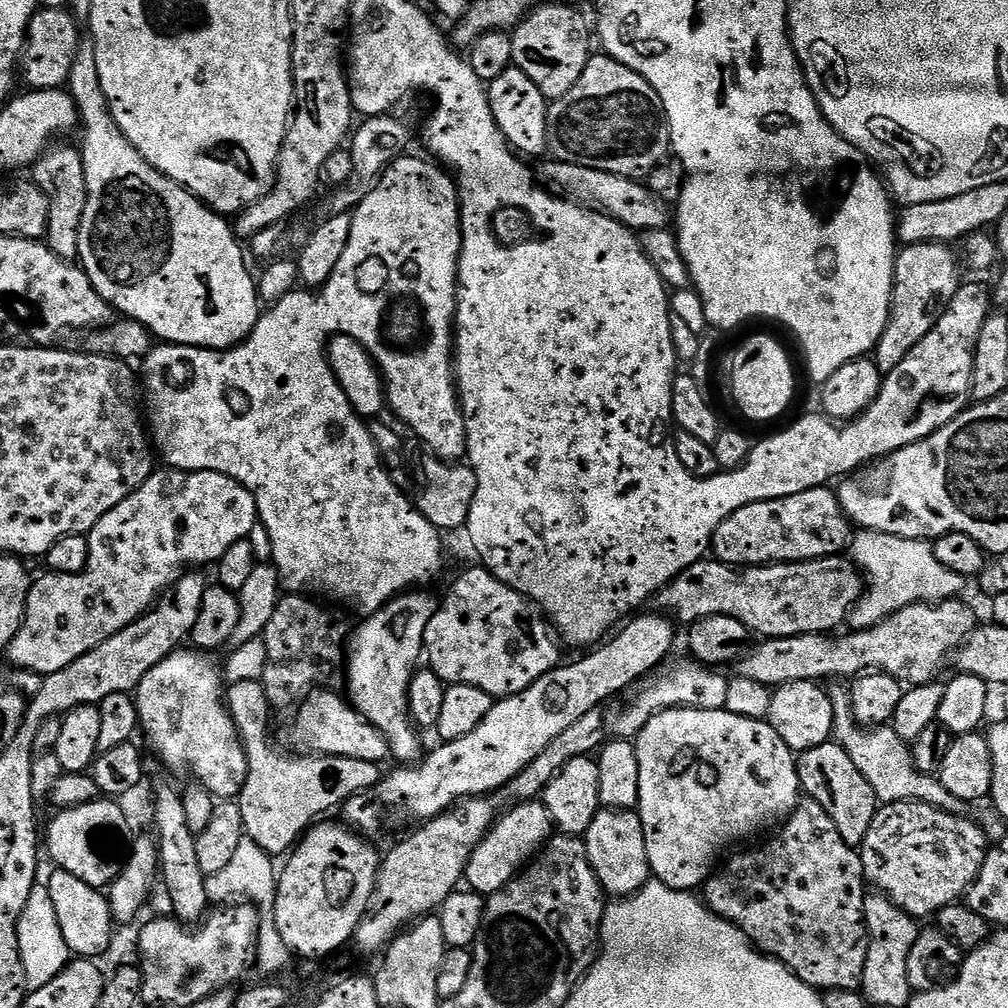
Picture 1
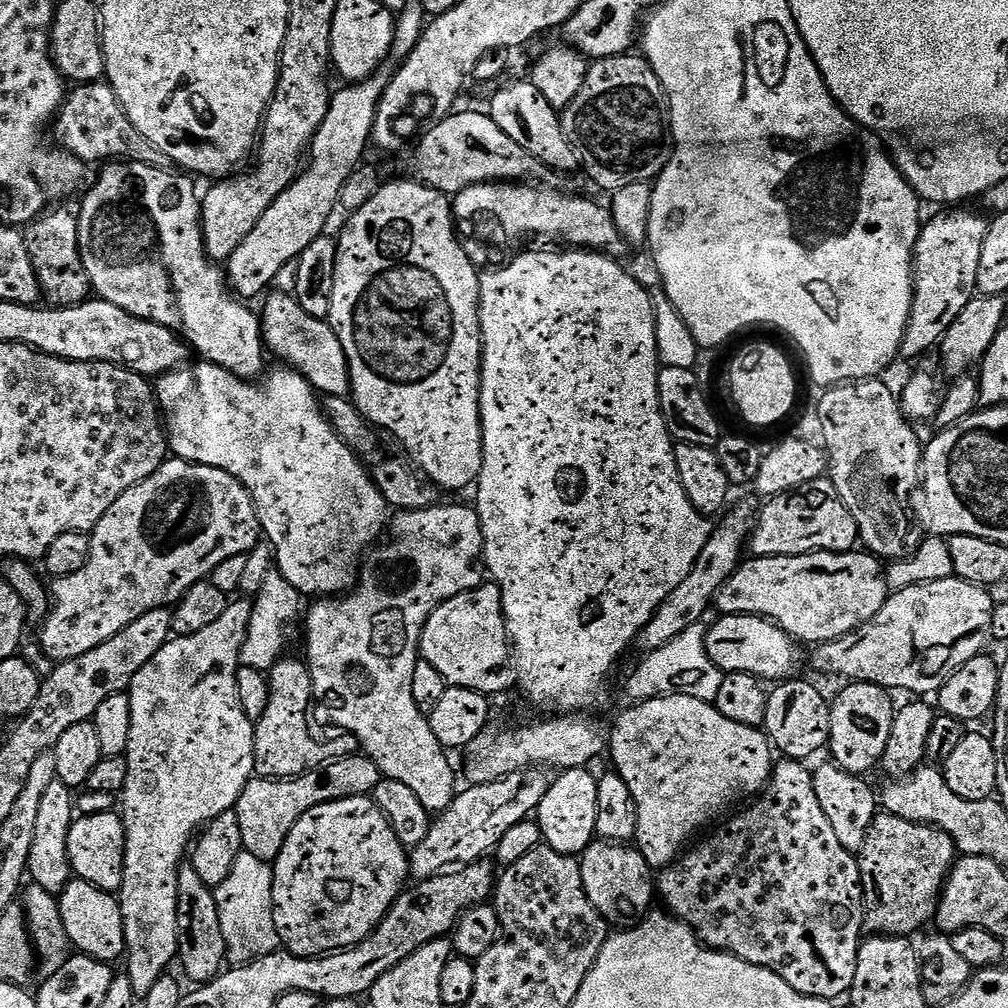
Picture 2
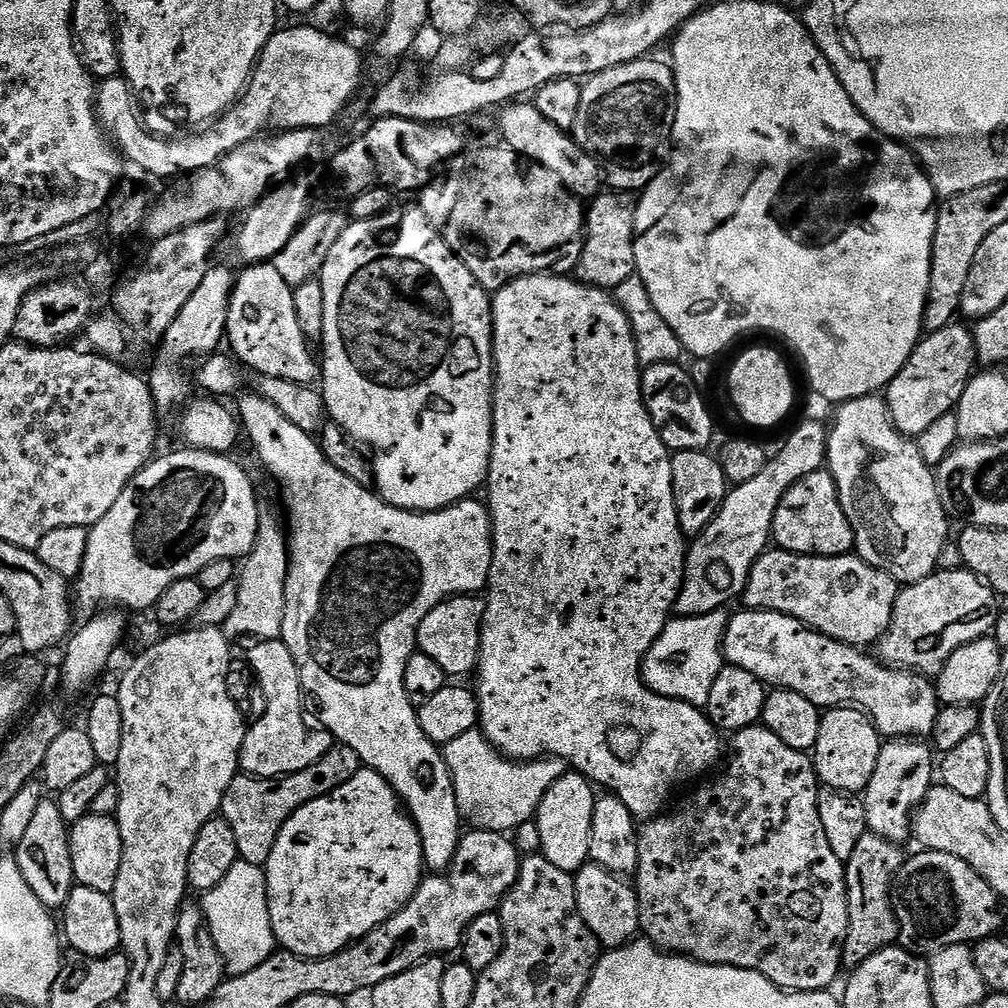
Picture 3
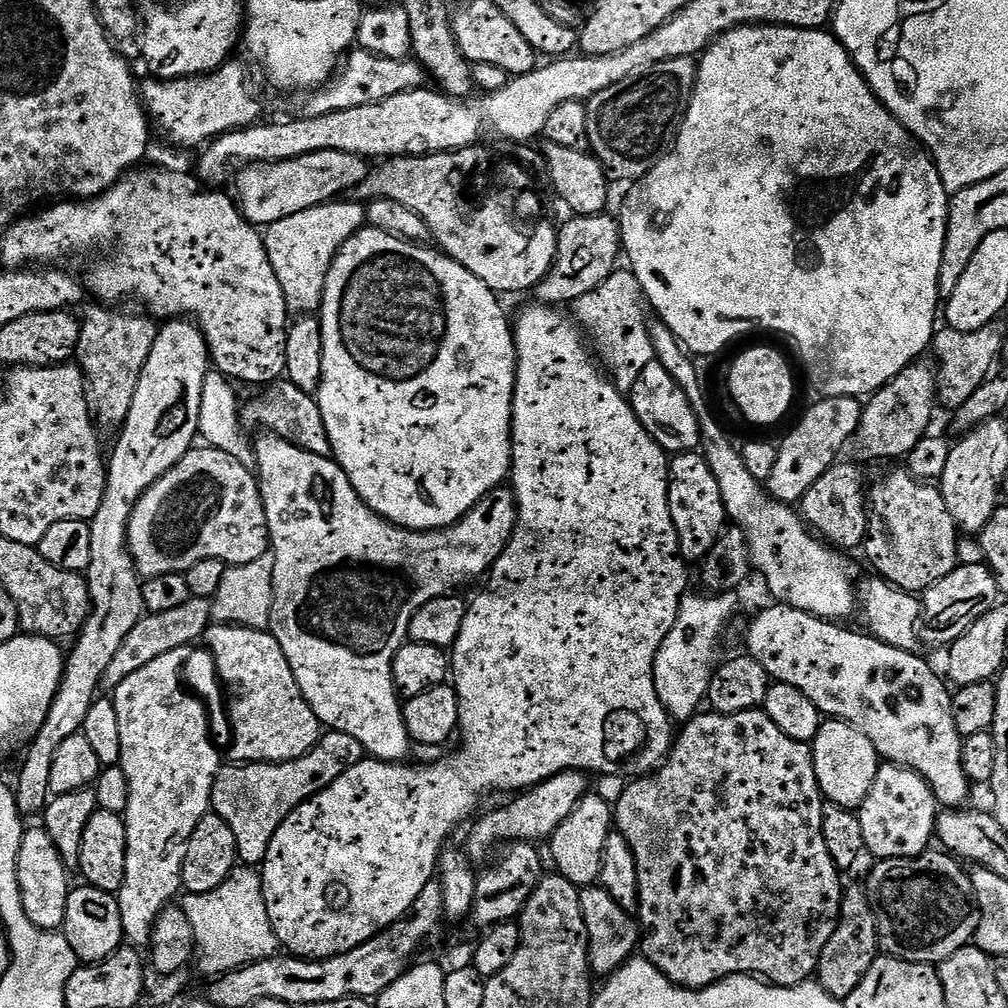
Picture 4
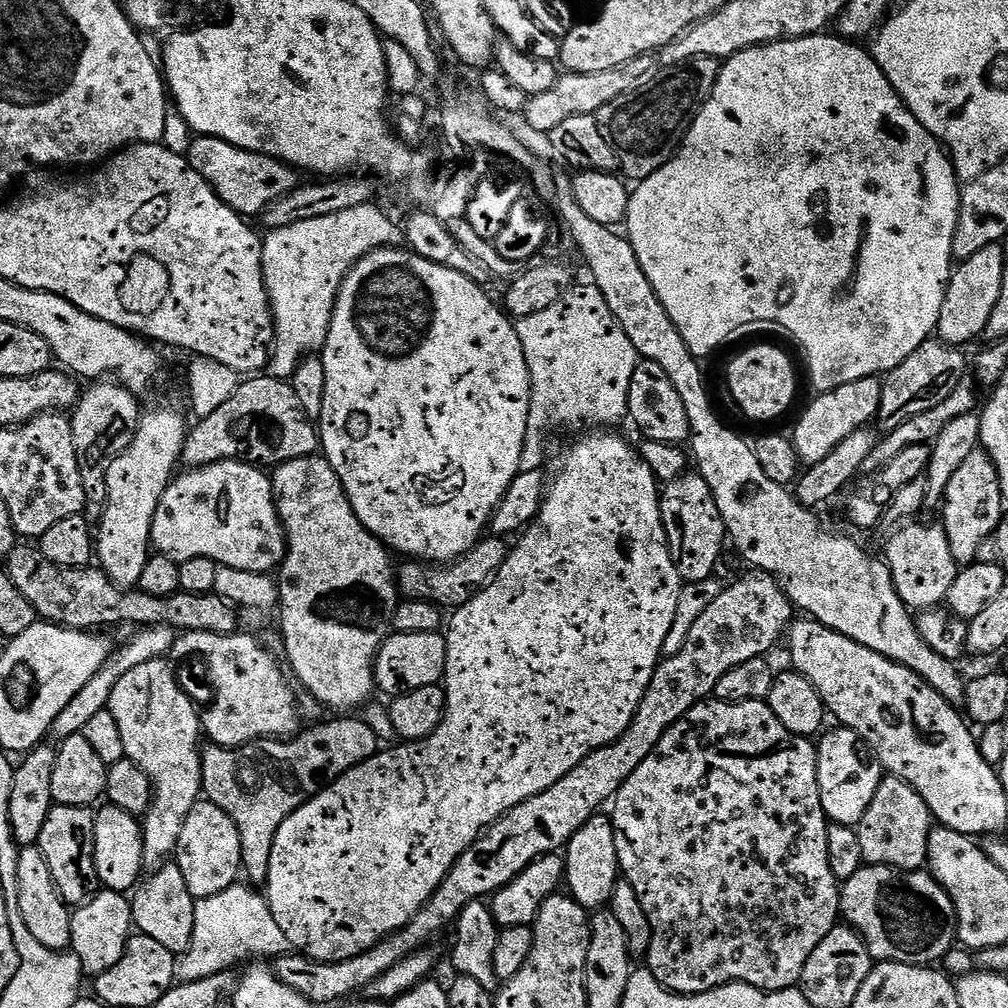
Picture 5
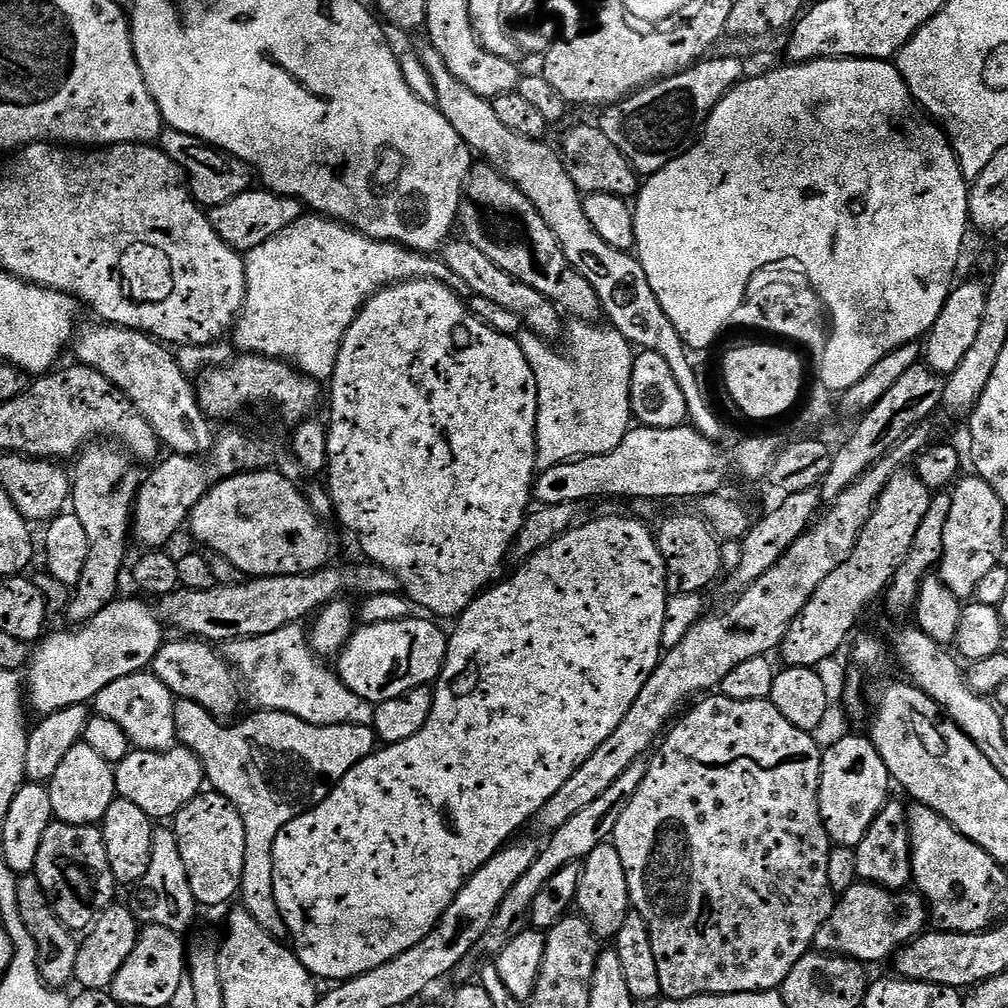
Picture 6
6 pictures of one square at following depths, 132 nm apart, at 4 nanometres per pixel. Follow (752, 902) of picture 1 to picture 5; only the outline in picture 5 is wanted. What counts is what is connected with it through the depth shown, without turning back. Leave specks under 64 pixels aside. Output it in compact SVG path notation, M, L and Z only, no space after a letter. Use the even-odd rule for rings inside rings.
M709 698L696 704L682 719L674 722L666 734L662 734L658 746L654 746L646 762L642 762L642 766L638 766L638 770L634 770L634 774L630 774L630 778L626 778L624 785L616 792L610 811L614 846L618 850L623 879L634 886L638 902L642 902L642 910L646 910L646 918L650 918L652 941L646 957L646 968L663 988L677 992L679 996L697 996L715 988L723 988L725 984L749 984L764 992L796 988L802 978L802 970L806 970L806 958L810 958L810 954L818 950L818 942L822 942L822 938L826 938L826 934L837 927L841 919L841 885L834 878L834 870L830 870L830 857L826 854L830 821L822 810L816 749L817 745L809 737L786 730L786 726L774 718L774 710L770 710L763 700L731 704Z

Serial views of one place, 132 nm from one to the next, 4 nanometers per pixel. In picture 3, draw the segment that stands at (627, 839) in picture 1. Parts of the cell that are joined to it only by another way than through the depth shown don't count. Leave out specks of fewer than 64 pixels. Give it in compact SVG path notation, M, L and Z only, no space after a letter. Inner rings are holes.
M589 862L575 873L574 879L578 914L582 914L582 922L590 926L597 942L611 950L637 939L640 932L640 903L635 887L625 877L615 876L610 870Z

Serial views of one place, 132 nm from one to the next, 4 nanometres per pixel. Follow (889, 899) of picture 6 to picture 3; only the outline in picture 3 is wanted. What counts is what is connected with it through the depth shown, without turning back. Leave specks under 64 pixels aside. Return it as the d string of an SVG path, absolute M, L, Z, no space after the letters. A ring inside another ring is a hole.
M920 850L917 856L909 855L905 859L894 888L894 907L896 920L900 924L899 947L917 954L931 954L946 946L959 944L971 946L987 936L997 935L1004 924L1004 916L1000 913L1002 901L994 889L969 864L962 862L962 858L931 850Z

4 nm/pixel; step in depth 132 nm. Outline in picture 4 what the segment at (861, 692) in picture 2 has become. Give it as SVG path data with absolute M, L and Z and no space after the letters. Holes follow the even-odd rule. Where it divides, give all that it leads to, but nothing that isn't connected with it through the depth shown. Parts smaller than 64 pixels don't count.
M828 718L821 723L810 747L821 796L829 804L859 809L866 794L870 794L870 786L874 786L874 778L882 763L882 757L876 752L874 742L870 742L870 738L866 738L866 734L862 734L862 730L854 725L844 720Z

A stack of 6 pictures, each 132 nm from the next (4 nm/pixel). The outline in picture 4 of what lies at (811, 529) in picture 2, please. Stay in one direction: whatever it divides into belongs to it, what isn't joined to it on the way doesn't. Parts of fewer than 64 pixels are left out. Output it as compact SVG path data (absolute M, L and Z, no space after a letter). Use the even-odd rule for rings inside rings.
M837 462L810 486L802 501L802 515L817 537L840 550L859 549L868 539L868 498L864 476L852 464Z

